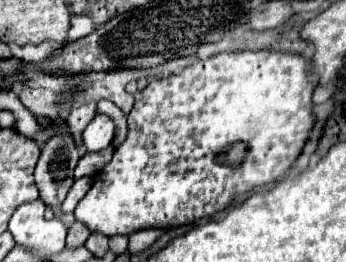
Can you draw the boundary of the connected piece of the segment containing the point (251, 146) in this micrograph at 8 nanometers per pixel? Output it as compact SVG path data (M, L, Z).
M241 51L241 53L219 53L215 57L209 57L205 61L197 61L189 67L185 67L181 73L165 77L165 79L155 79L151 81L135 99L135 105L127 117L129 131L127 139L115 149L113 159L93 177L93 185L87 191L87 195L79 201L75 207L75 217L77 221L85 223L91 233L103 233L107 237L113 235L131 235L135 231L141 231L145 227L179 227L179 225L191 225L199 219L211 217L223 209L229 207L231 199L249 193L255 187L273 183L277 177L281 177L299 157L307 135L313 127L313 115L311 115L311 95L315 91L315 83L311 81L309 75L311 63L303 59L301 55L291 55L291 53L277 53L277 51Z

